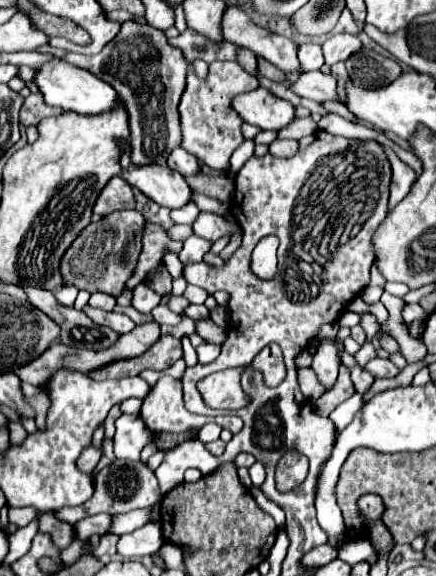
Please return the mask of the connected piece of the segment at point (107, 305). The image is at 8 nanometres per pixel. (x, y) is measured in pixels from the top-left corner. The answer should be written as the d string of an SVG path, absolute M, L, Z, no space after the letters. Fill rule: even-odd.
M97 292L97 294L91 294L91 298L89 298L89 306L99 308L99 310L105 310L105 312L111 312L111 310L115 308L115 298Z

